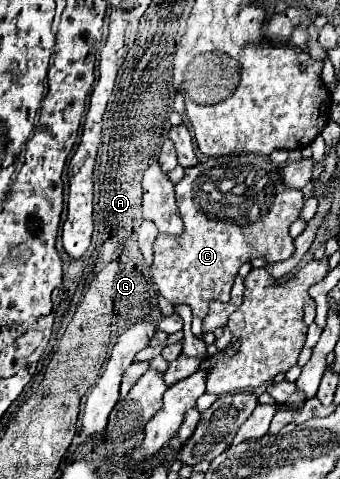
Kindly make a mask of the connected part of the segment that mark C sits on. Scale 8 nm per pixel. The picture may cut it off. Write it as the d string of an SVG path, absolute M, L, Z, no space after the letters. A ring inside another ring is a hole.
M227 155L217 159L207 159L197 163L195 167L185 169L185 177L175 185L177 207L181 219L185 223L185 231L181 235L165 235L159 233L153 245L153 281L159 293L169 303L185 303L193 309L193 315L205 317L209 309L209 301L229 301L229 293L237 271L243 263L251 263L253 259L265 259L267 263L289 259L293 253L293 239L289 237L289 225L299 217L303 209L303 193L295 189L281 187L279 165L275 165L269 157L261 155ZM205 179L245 179L245 193L235 195L231 191L221 191L217 183Z

